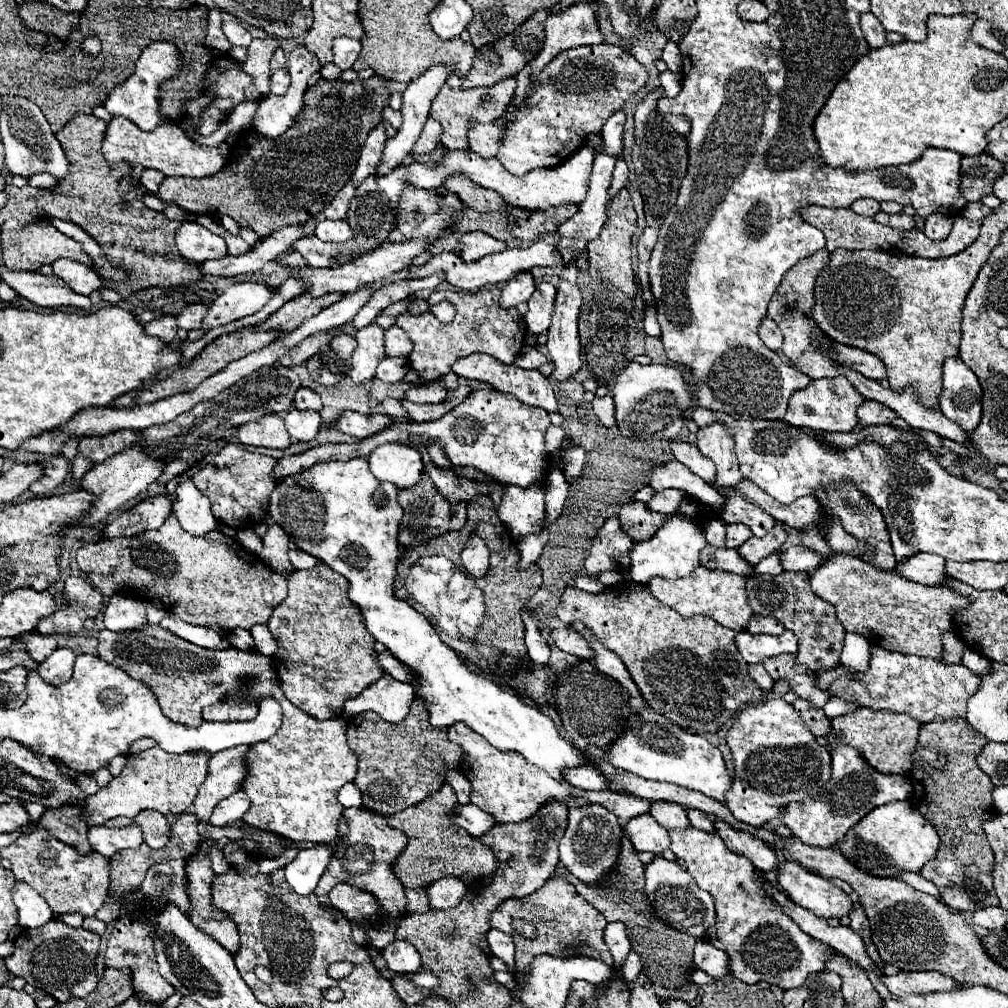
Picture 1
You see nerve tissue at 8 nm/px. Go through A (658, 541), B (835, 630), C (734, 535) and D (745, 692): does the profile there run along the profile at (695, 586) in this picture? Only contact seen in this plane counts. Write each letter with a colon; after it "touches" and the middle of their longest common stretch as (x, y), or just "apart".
A: touches (672, 578)
B: touches (747, 596)
C: apart
D: touches (688, 616)

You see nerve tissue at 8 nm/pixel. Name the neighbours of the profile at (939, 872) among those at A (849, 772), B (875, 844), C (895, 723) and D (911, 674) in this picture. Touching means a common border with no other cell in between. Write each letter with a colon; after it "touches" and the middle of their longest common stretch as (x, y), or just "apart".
A: touches (911, 787)
B: touches (931, 826)
C: touches (917, 745)
D: touches (943, 720)

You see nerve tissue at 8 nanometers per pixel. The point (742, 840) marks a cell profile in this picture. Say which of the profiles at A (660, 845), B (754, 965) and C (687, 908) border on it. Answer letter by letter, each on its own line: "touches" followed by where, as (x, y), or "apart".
A: apart
B: touches (735, 852)
C: apart

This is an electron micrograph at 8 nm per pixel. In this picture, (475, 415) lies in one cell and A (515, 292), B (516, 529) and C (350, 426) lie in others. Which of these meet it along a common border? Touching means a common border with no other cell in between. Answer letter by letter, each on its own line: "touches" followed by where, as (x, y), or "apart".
A: apart
B: touches (524, 487)
C: touches (376, 432)

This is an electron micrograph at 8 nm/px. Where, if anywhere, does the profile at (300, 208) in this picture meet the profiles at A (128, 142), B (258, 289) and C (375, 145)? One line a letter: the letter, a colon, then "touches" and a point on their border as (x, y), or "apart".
A: touches (199, 177)
B: apart
C: touches (361, 151)

